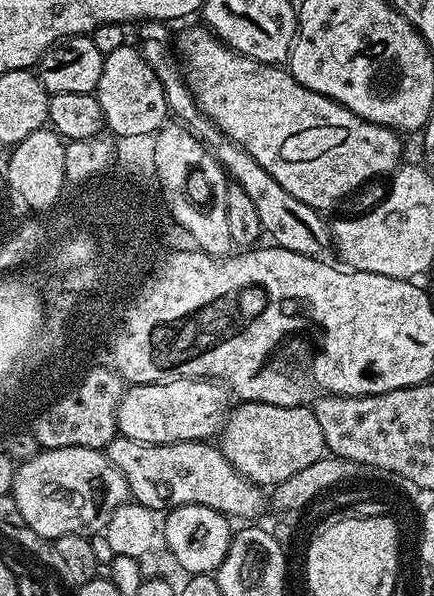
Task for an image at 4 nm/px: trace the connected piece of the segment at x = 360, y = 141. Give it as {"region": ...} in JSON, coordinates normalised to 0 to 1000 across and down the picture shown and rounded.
{"region":[[[470,44],[459,45],[433,47],[410,60],[410,99],[454,178],[514,218],[528,235],[569,252],[585,272],[594,272],[594,279],[604,279],[604,285],[613,285],[613,292],[622,292],[622,299],[631,299],[659,326],[677,326],[677,332],[687,332],[687,339],[705,339],[705,346],[749,352],[788,341],[846,302],[892,297],[922,280],[924,230],[906,216],[834,200],[797,178],[696,144],[652,112],[594,107],[574,94],[560,94],[514,74],[495,54]]]}

